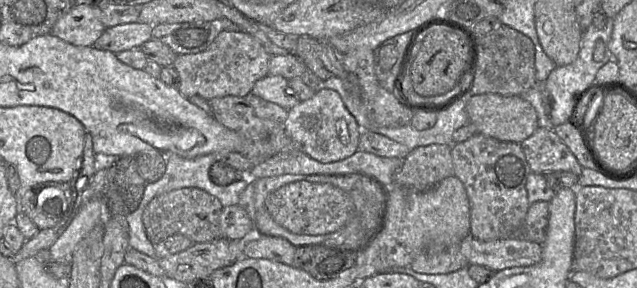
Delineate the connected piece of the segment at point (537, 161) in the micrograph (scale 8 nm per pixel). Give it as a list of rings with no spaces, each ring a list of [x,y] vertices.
[[[537,127],[531,136],[520,143],[531,172],[569,171],[580,176],[582,166],[553,128]]]

